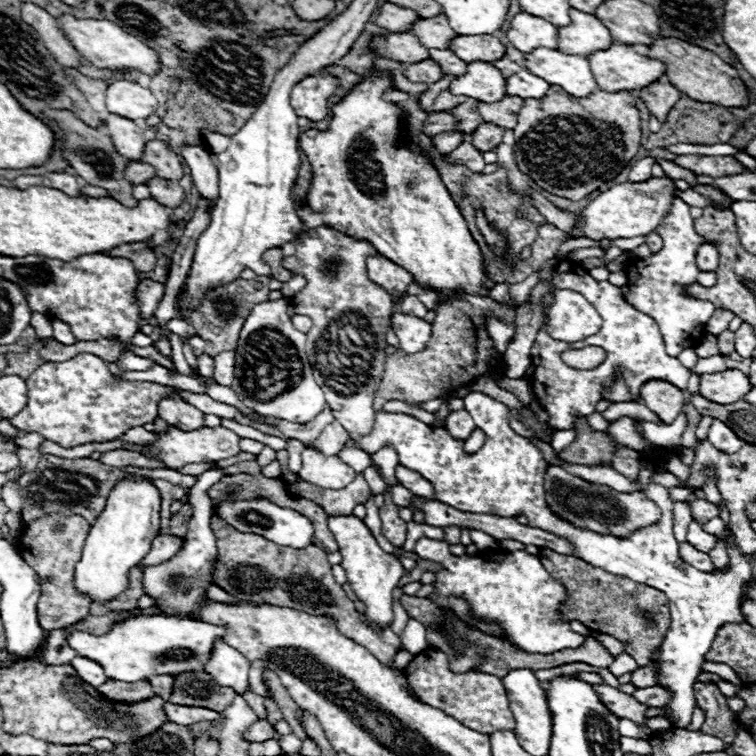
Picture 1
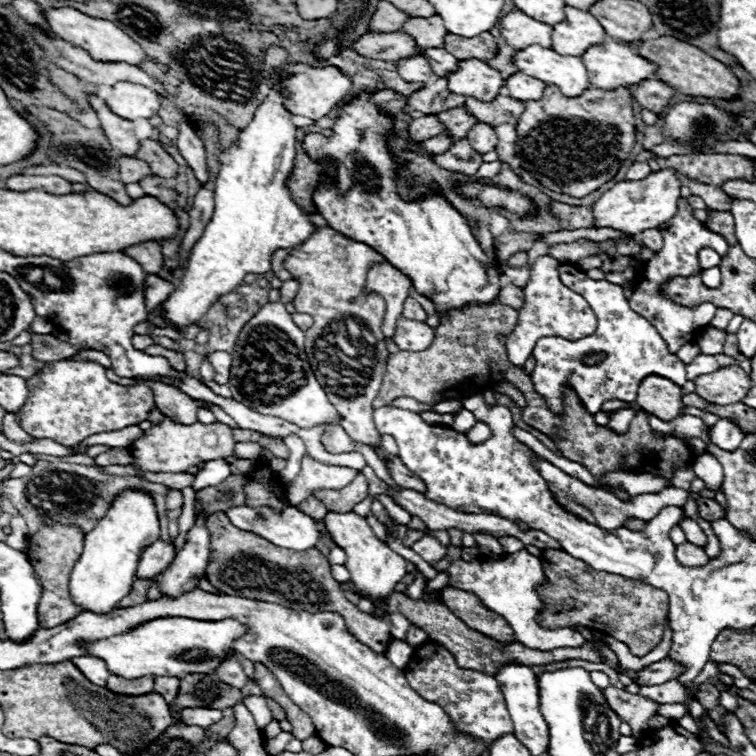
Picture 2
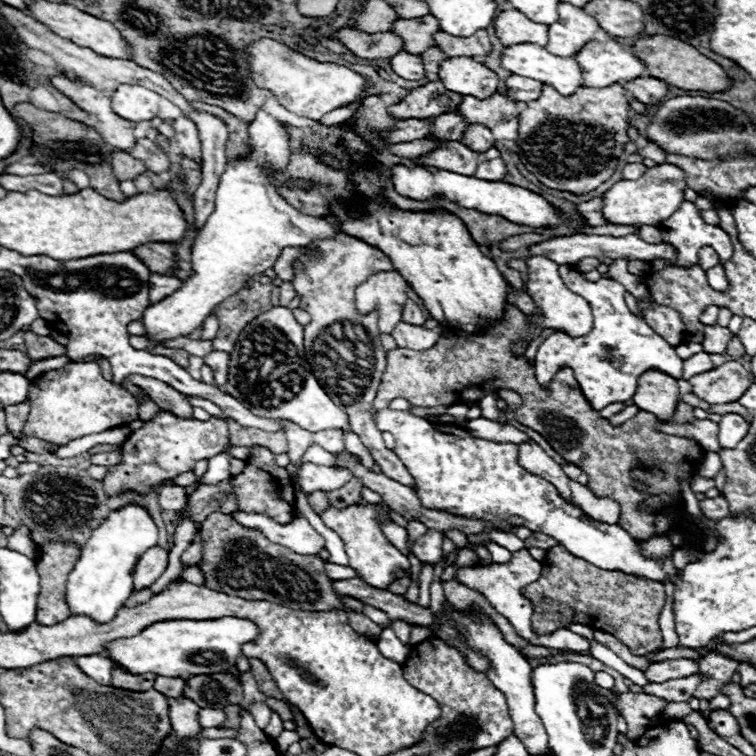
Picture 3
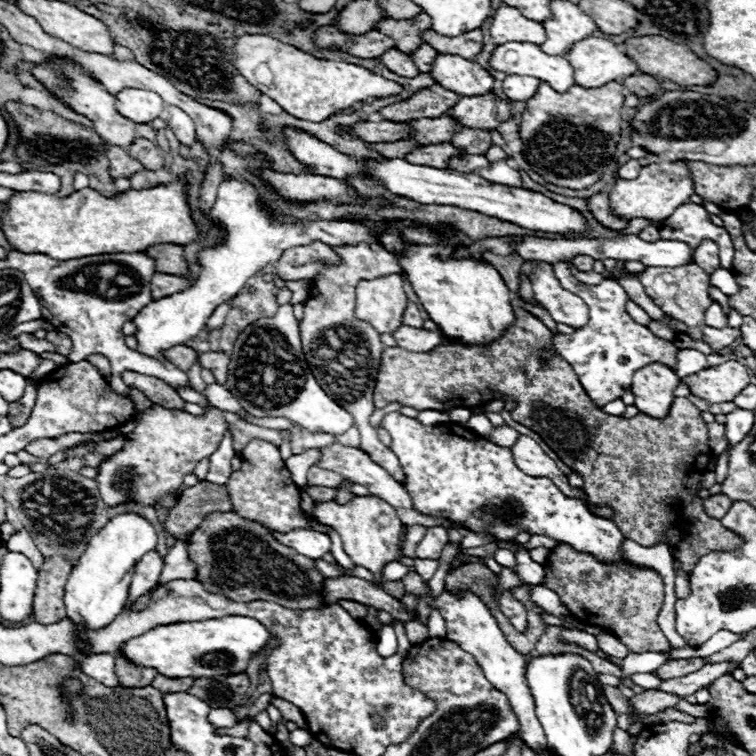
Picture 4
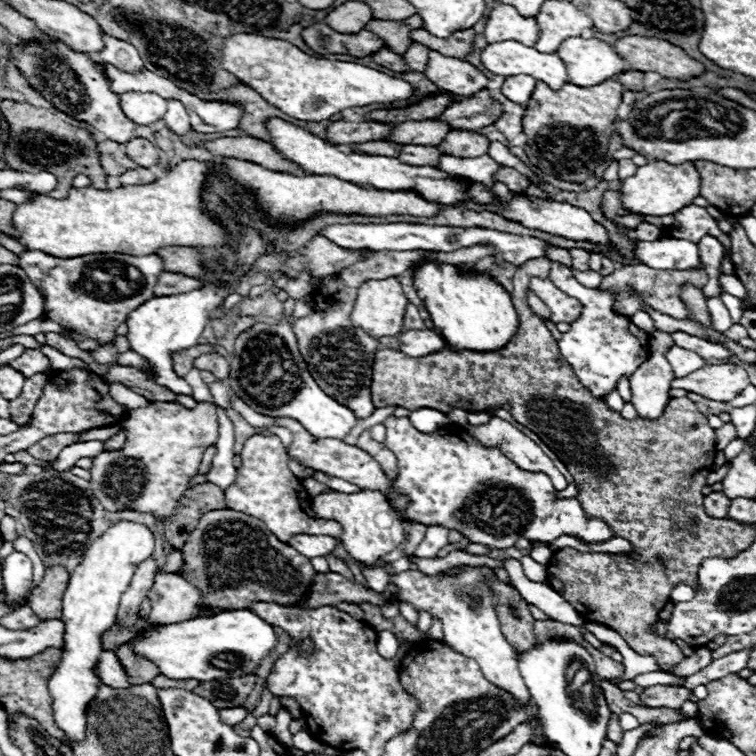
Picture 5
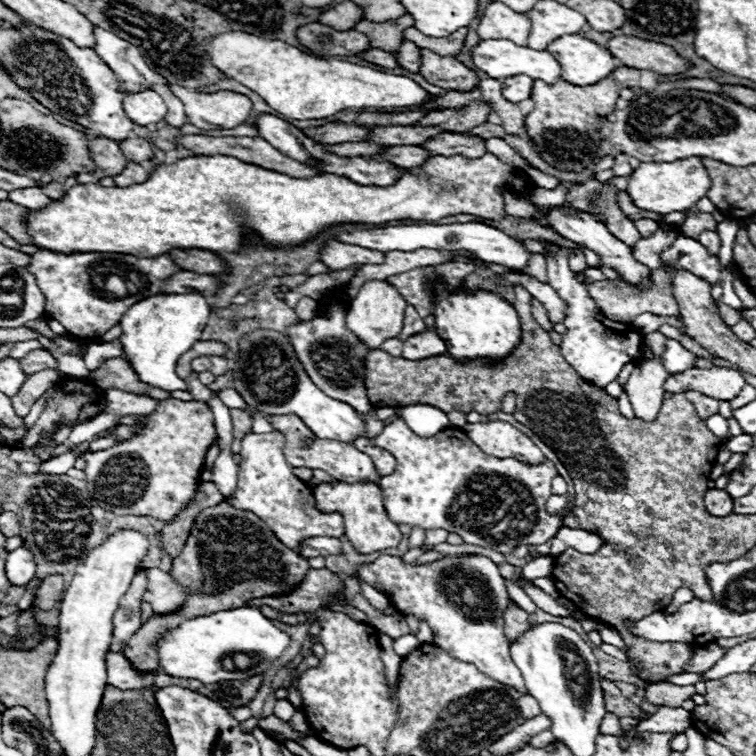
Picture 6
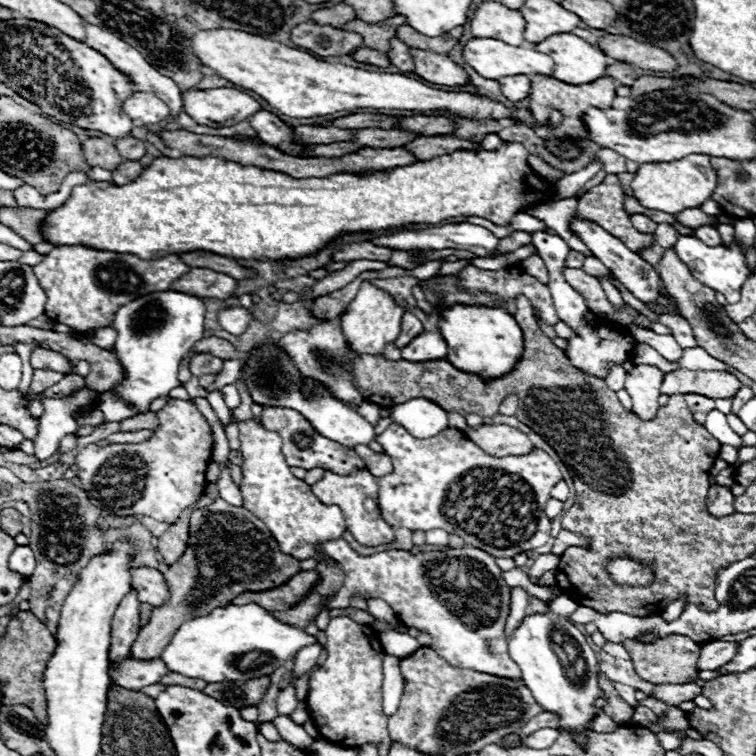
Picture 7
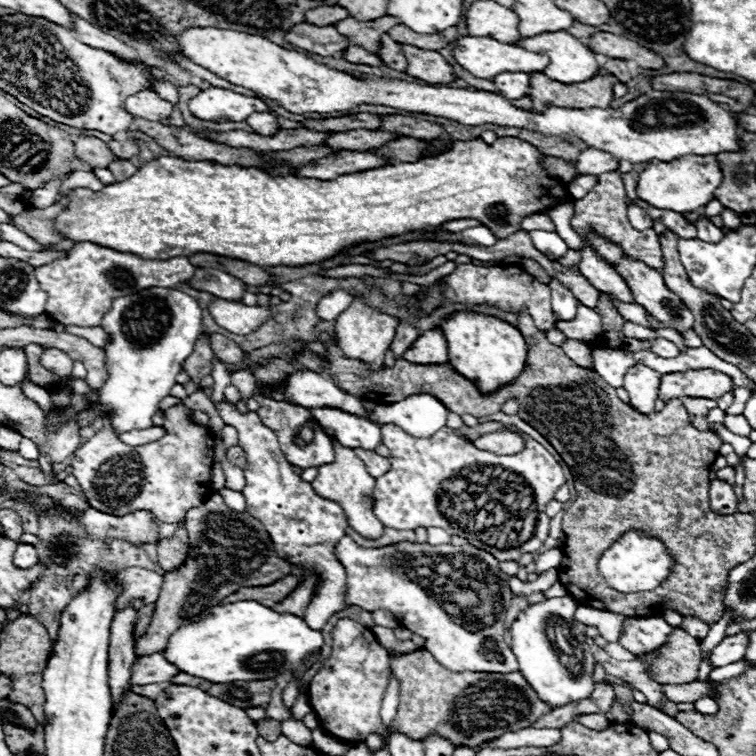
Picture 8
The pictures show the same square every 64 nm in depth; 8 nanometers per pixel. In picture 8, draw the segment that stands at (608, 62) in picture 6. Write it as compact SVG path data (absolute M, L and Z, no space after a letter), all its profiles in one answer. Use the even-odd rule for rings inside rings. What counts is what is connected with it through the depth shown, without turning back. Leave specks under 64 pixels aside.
M564 30L544 32L532 38L520 38L516 44L548 56L550 64L544 74L564 84L584 82L598 74L600 68L596 62L596 54Z

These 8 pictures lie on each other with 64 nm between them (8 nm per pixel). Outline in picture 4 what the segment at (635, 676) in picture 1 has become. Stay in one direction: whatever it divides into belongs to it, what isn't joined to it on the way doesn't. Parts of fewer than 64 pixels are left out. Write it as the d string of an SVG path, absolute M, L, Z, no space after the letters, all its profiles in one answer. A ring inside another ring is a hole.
M688 658L688 660L670 660L666 664L662 664L656 674L664 680L668 678L680 678L680 676L688 676L696 670L700 670L704 666L704 658Z

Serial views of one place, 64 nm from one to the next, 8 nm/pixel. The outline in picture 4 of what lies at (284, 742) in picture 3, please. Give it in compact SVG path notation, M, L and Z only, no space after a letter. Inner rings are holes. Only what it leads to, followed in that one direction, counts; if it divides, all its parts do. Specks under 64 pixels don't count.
M298 728L298 730L290 732L290 740L292 740L292 744L294 744L294 746L300 746L300 748L304 748L304 746L308 746L308 744L312 742L312 734L310 734L308 730L302 730L302 728Z

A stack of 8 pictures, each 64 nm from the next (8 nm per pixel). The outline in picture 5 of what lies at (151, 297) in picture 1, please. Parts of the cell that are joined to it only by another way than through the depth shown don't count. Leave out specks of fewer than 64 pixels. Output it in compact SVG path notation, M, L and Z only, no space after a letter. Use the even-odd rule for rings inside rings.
M162 272L154 292L156 292L156 296L170 296L170 294L190 292L200 286L204 286L204 280L200 280L200 278L192 278L186 274L174 274L174 272Z

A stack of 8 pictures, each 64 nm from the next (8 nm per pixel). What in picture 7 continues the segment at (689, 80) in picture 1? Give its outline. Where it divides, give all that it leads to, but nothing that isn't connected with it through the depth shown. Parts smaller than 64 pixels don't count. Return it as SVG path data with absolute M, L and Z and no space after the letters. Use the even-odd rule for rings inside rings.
M606 34L600 38L598 46L602 46L602 52L606 52L610 58L636 64L638 68L644 68L644 70L670 72L676 68L676 60L668 52L650 44L640 44L628 36Z

